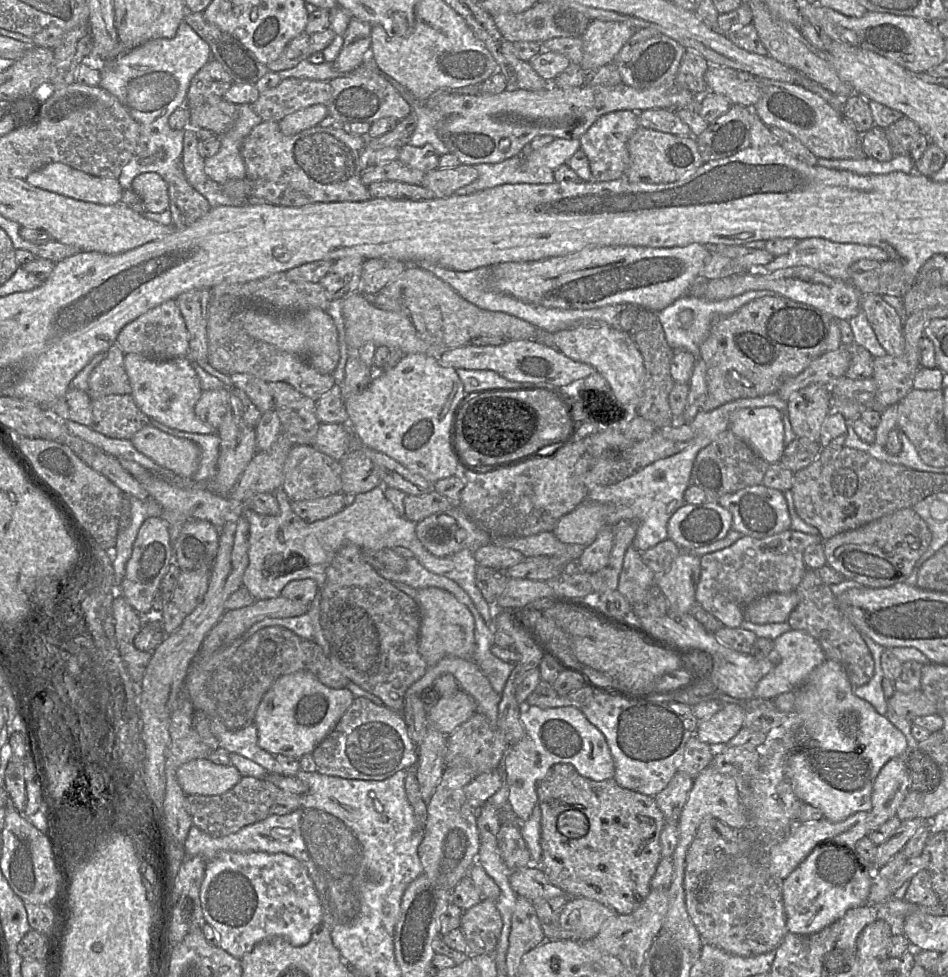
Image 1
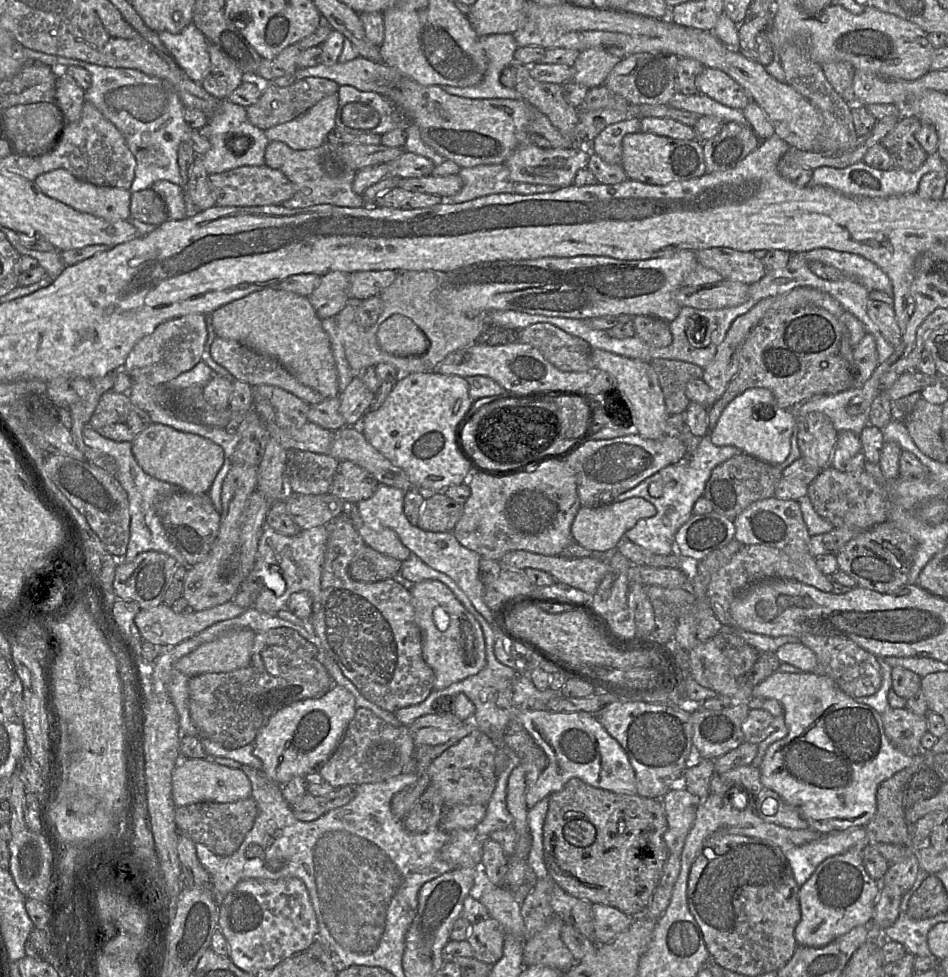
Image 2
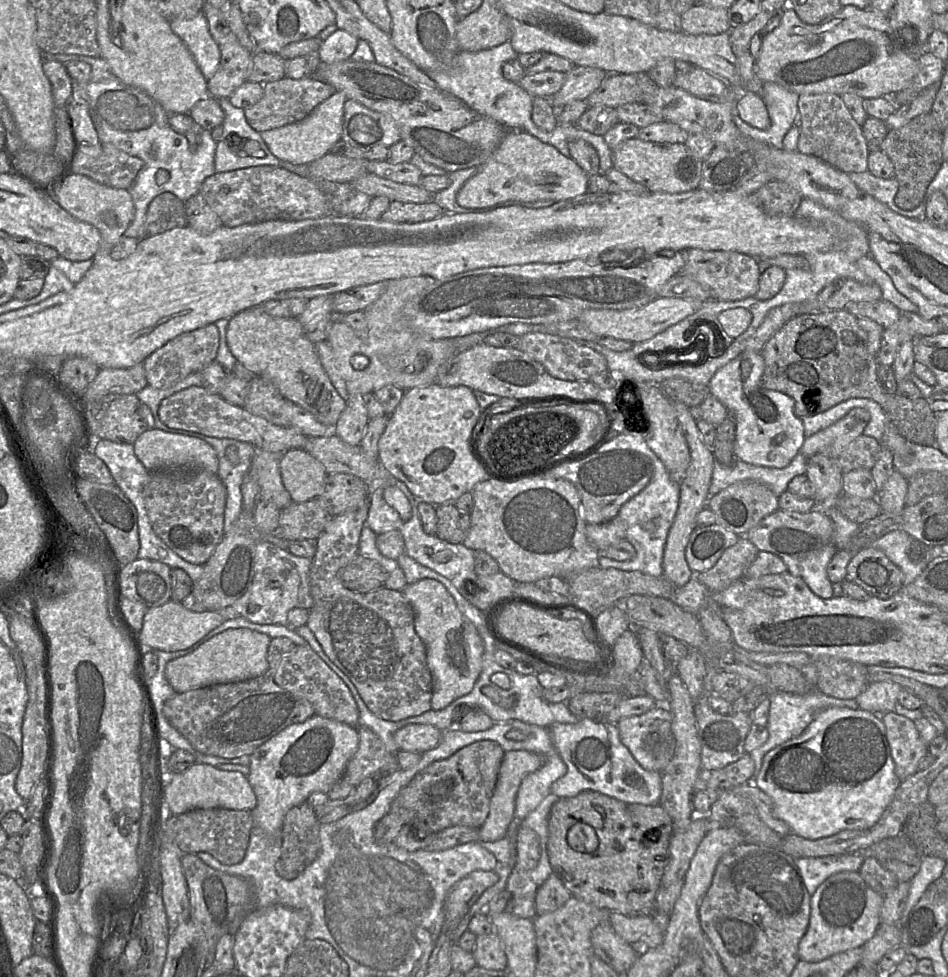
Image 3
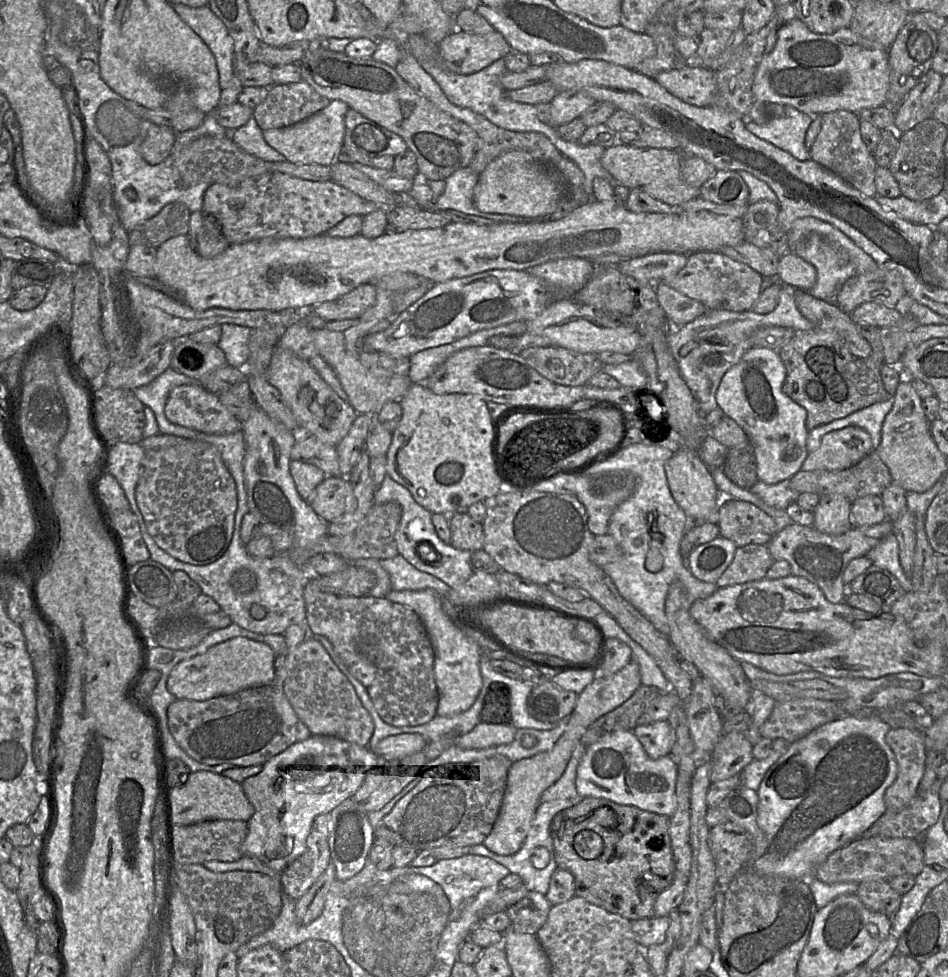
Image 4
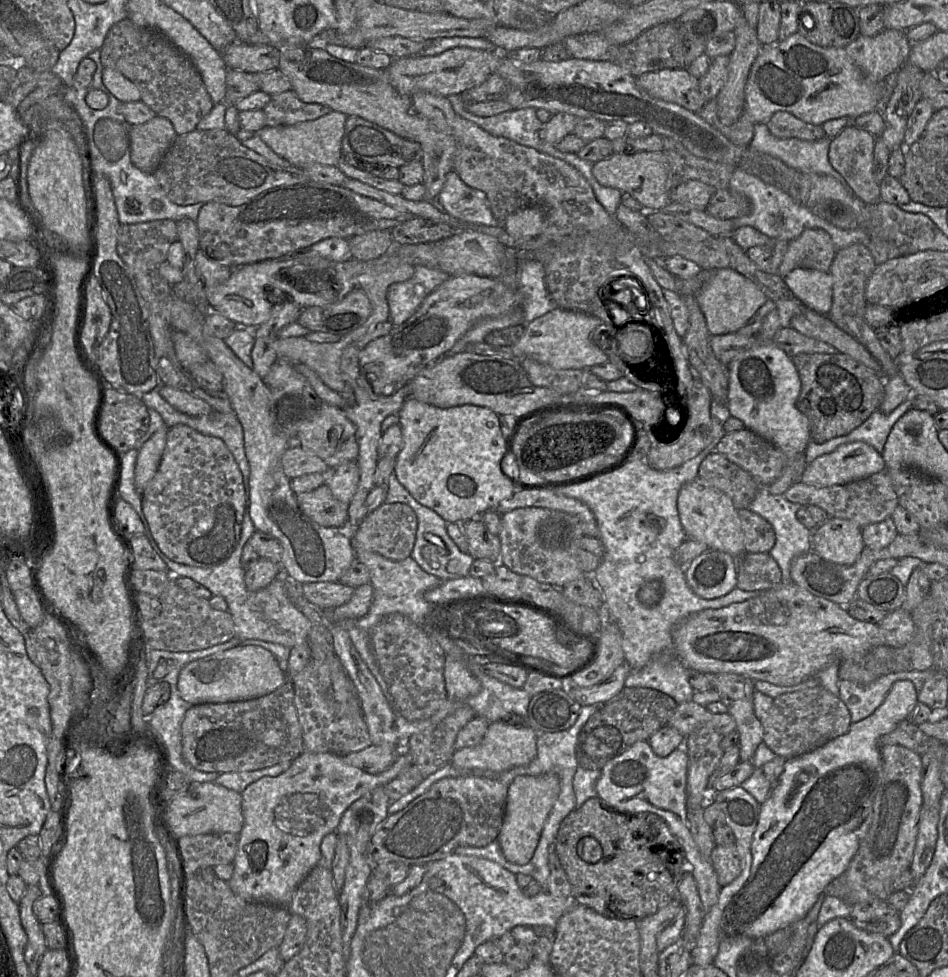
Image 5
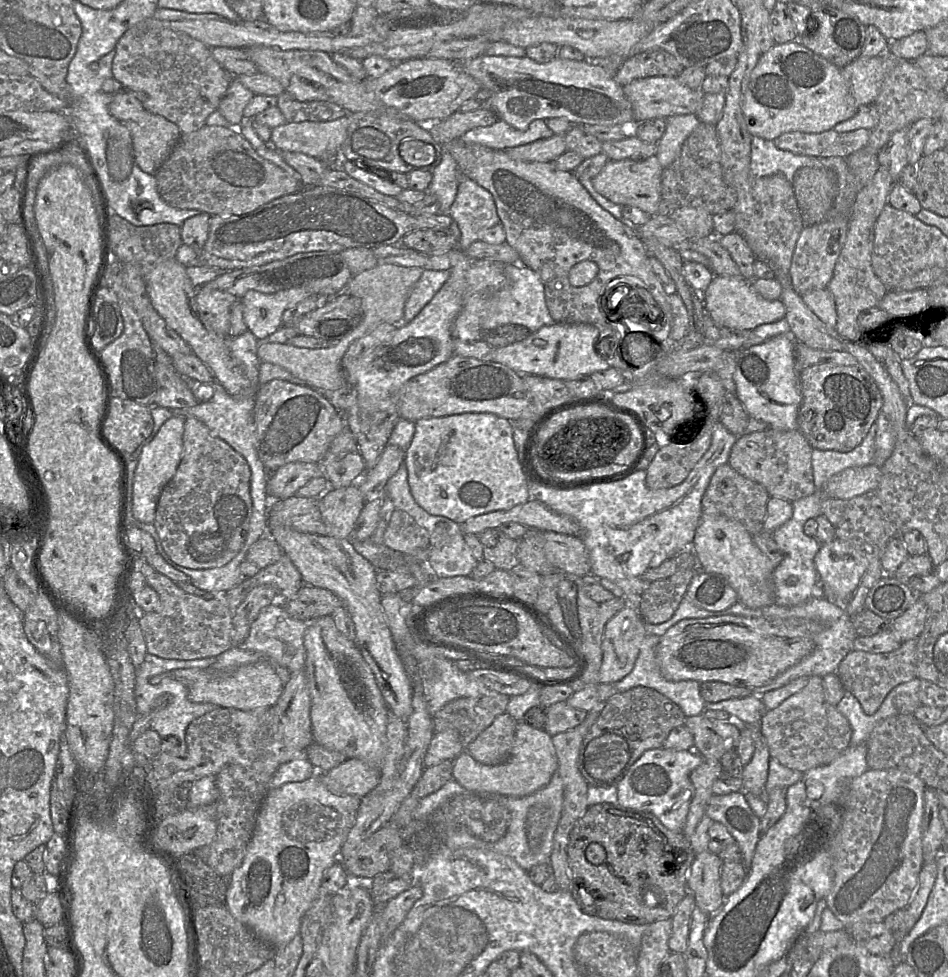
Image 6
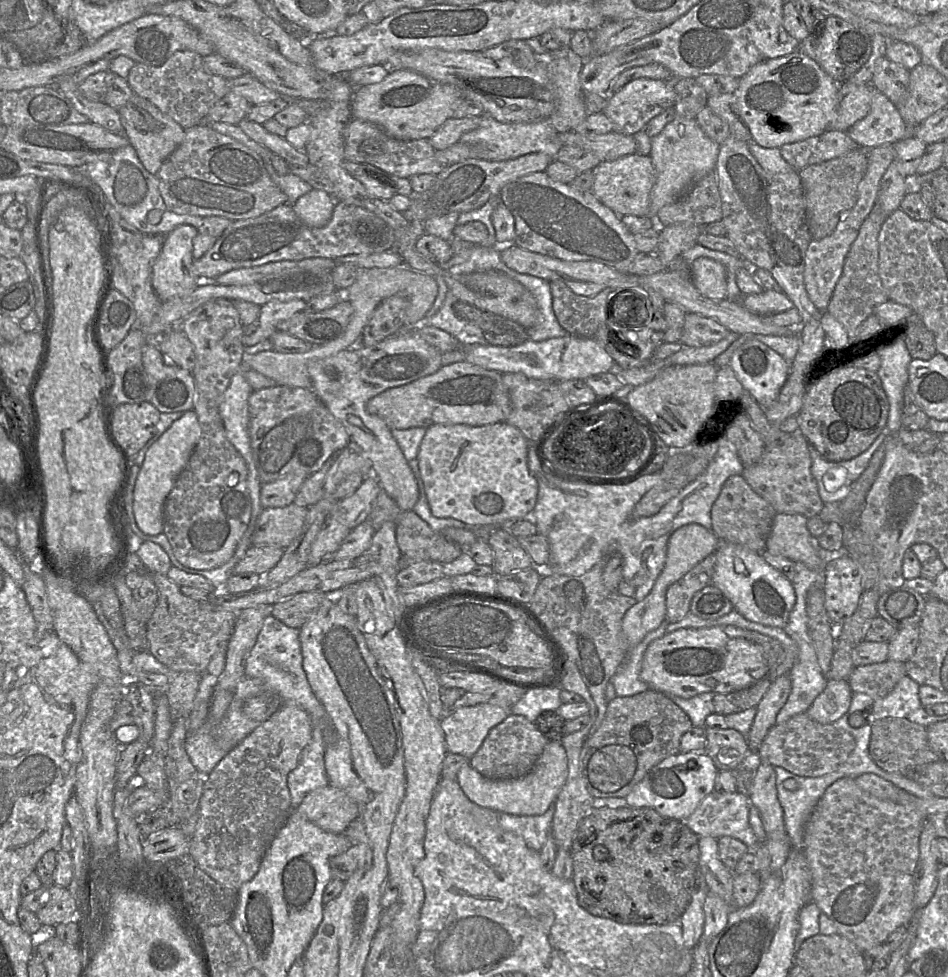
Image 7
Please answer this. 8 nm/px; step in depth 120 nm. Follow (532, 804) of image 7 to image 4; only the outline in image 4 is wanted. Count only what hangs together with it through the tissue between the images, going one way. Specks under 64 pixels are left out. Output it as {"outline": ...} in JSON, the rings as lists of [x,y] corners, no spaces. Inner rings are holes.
{"outline":[[[480,722],[470,732],[455,737],[455,745],[463,749],[485,749],[509,744],[515,735],[513,725]]]}

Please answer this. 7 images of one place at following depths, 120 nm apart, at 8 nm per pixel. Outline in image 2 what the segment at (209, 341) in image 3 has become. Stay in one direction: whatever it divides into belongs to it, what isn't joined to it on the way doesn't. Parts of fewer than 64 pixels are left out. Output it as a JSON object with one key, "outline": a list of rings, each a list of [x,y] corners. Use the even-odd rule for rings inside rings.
{"outline":[[[187,314],[182,317],[165,321],[158,325],[149,335],[140,339],[128,354],[123,369],[133,381],[144,382],[151,385],[167,385],[168,382],[177,378],[182,373],[191,370],[202,361],[205,344],[208,338],[206,315]]]}

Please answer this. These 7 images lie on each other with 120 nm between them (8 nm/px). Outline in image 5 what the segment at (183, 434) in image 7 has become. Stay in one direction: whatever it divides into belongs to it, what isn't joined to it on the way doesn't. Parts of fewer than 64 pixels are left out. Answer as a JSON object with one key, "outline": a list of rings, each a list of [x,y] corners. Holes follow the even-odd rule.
{"outline":[[[160,427],[138,451],[135,466],[135,486],[142,494],[148,482],[157,472],[167,442],[169,427]]]}

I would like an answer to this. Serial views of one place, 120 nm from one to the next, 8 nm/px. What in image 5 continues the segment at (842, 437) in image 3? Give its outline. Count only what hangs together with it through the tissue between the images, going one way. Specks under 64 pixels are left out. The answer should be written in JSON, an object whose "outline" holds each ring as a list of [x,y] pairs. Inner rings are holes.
{"outline":[[[862,441],[838,446],[833,452],[817,457],[806,465],[801,481],[807,485],[824,488],[854,482],[886,469],[885,461],[872,446]]]}

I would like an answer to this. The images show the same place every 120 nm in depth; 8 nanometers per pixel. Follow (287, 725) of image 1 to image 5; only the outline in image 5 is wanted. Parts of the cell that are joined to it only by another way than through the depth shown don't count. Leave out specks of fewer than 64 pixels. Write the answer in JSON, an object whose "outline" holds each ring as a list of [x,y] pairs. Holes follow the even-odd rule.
{"outline":[[[304,751],[282,774],[262,777],[248,785],[241,793],[244,824],[239,833],[233,875],[228,881],[232,891],[246,901],[267,902],[288,908],[297,887],[321,859],[322,839],[336,831],[347,808],[376,787],[386,785],[409,766],[411,756],[401,754],[386,770],[369,774],[345,763],[343,756]]]}

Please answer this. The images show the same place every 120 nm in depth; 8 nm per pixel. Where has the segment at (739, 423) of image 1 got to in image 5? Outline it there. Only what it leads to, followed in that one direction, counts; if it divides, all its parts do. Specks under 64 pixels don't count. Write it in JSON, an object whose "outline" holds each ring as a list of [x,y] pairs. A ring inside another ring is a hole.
{"outline":[[[772,310],[763,320],[760,336],[763,344],[741,352],[729,365],[727,408],[730,415],[741,420],[745,428],[758,434],[785,455],[785,465],[780,477],[767,486],[775,495],[784,492],[795,483],[806,468],[805,450],[811,441],[809,423],[797,407],[801,380],[792,358],[771,342],[781,328],[781,322]]]}

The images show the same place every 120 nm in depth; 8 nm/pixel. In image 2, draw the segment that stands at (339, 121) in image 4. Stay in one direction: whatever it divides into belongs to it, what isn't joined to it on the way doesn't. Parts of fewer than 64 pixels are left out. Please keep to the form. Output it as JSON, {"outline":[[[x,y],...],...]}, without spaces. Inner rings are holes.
{"outline":[[[333,93],[295,119],[265,130],[269,141],[280,141],[294,150],[320,147],[336,127],[338,93]]]}

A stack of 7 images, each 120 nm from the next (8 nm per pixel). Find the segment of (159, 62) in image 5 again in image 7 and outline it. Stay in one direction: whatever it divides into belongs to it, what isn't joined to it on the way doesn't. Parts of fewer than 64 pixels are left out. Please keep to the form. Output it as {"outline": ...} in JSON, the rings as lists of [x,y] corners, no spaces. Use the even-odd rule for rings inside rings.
{"outline":[[[177,51],[158,67],[135,63],[126,80],[134,94],[150,101],[185,130],[199,124],[210,109],[230,92],[227,79],[206,73],[202,67],[202,56],[193,51]]]}

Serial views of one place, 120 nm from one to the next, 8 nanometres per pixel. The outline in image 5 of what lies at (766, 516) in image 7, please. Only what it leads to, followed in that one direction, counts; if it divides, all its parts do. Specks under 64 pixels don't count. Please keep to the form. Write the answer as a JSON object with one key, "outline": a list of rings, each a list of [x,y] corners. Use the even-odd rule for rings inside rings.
{"outline":[[[716,450],[702,461],[698,477],[726,494],[737,510],[749,508],[759,492],[758,483],[747,471]]]}

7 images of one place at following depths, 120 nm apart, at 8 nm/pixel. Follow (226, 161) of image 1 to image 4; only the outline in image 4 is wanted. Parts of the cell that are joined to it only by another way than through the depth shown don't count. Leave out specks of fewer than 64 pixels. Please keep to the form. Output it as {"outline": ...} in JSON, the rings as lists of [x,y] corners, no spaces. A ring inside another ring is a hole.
{"outline":[[[252,117],[235,130],[232,141],[245,152],[267,162],[284,162],[286,158],[264,140],[263,131]]]}

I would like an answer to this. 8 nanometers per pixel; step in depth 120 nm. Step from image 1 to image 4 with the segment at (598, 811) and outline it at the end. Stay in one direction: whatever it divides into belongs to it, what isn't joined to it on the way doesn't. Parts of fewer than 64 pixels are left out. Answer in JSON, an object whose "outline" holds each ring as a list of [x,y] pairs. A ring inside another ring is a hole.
{"outline":[[[585,797],[553,817],[550,835],[557,867],[572,874],[575,895],[633,921],[653,916],[657,897],[674,879],[669,828],[664,815]]]}

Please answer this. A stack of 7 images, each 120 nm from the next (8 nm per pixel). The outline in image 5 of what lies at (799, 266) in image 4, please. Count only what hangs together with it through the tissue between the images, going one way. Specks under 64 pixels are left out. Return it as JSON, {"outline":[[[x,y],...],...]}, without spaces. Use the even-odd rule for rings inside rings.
{"outline":[[[796,268],[783,279],[794,297],[805,307],[827,316],[832,307],[833,282],[830,272]]]}

